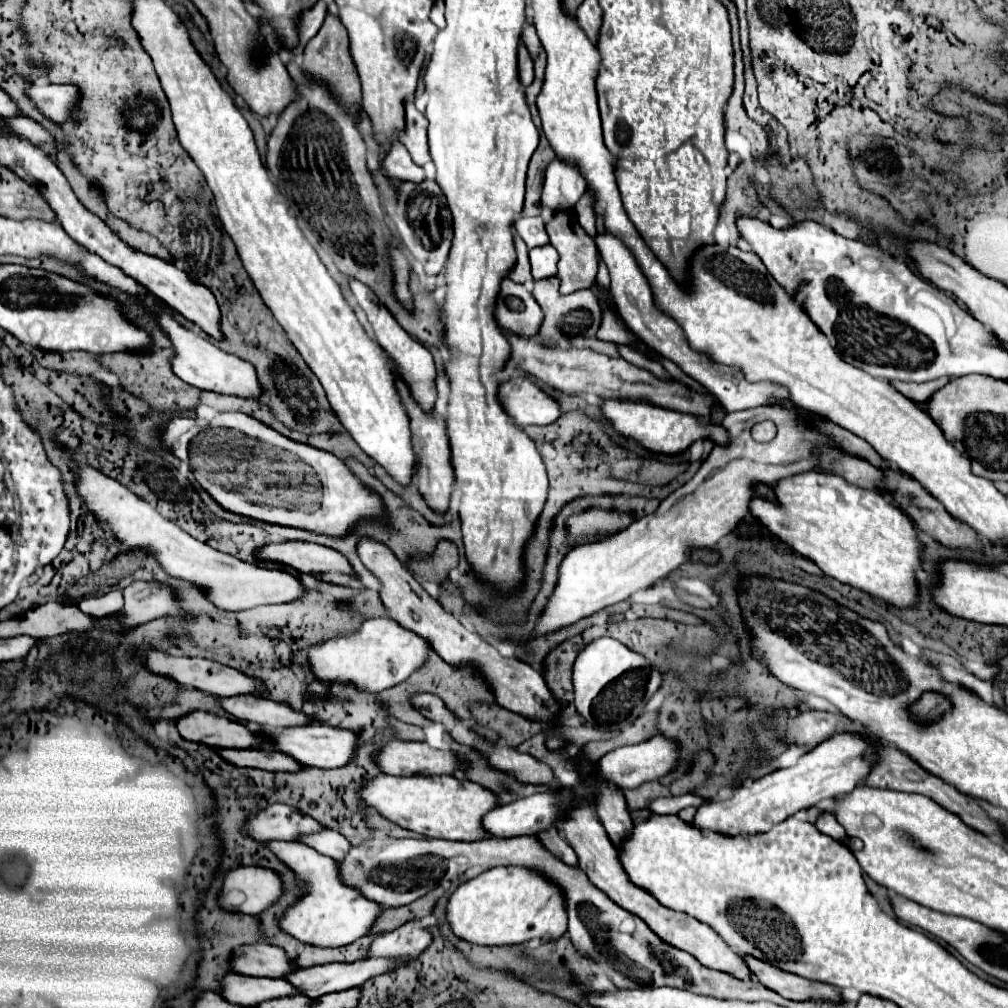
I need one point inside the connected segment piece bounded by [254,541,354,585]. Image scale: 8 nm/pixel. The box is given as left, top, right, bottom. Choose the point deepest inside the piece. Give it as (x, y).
(326, 565)

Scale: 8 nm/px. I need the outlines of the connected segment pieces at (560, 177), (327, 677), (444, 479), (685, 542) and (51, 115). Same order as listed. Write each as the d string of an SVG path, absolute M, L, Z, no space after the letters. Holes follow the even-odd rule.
M552 159L546 169L546 181L542 191L542 207L546 209L572 209L576 201L586 193L586 179L578 175L578 167Z
M390 617L386 619L370 619L360 625L360 629L338 635L316 645L308 647L308 665L316 679L328 683L344 683L352 685L364 693L380 693L388 687L394 687L408 679L416 669L420 669L428 657L430 645L406 631Z
M396 377L396 387L400 391L402 403L410 415L410 429L412 429L412 443L414 451L418 453L418 475L416 475L416 487L426 501L426 505L436 511L436 513L446 513L450 505L450 495L452 495L452 481L454 481L454 469L450 465L450 443L446 437L446 423L440 413L424 413L414 399L410 399L408 387L402 383L400 377Z
M798 405L790 409L756 407L728 413L722 425L730 433L730 445L714 447L700 471L684 487L670 493L654 513L632 523L628 529L602 543L576 547L564 557L558 585L538 621L536 635L572 625L590 617L598 609L628 599L640 589L652 587L678 565L688 563L692 551L710 549L724 535L734 533L734 529L748 517L748 503L756 483L776 483L776 479L816 469L820 451L826 447L842 451L834 441L826 439L810 419L816 421L826 417ZM764 419L770 419L778 433L772 441L758 443L752 439L750 429L756 421Z
M42 81L28 87L26 95L38 111L54 123L64 123L80 101L80 91L74 85L52 85Z

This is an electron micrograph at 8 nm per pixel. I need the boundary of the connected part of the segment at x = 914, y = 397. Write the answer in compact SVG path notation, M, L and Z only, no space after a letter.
M934 379L930 383L902 383L902 381L890 381L902 395L906 395L914 403L926 403L926 399L938 389L944 387L946 379Z

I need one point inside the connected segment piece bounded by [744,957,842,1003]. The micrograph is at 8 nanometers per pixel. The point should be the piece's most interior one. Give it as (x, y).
(790, 986)

